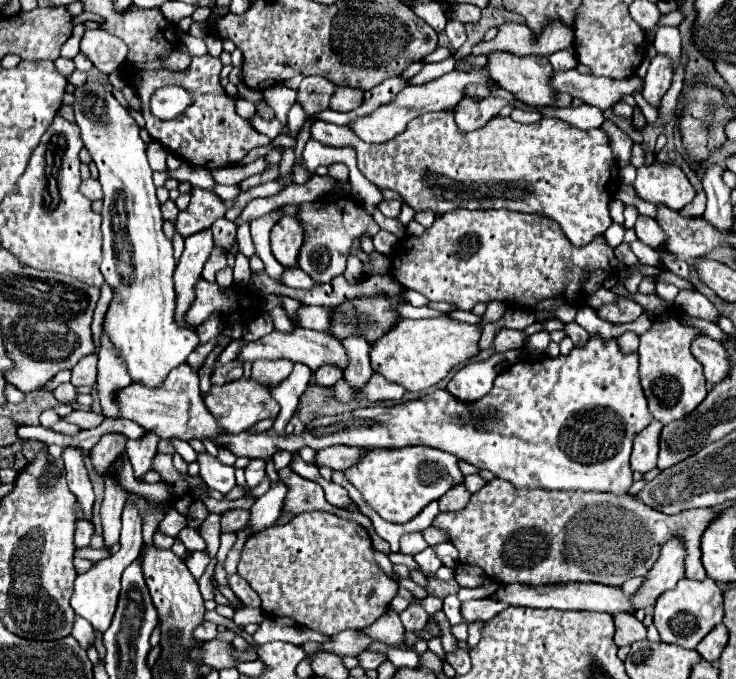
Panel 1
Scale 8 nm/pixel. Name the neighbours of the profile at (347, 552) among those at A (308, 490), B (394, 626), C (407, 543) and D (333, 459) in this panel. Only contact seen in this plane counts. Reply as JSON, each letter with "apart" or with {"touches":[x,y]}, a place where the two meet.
{"A":{"touches":[326,511]},"B":{"touches":[375,621]},"C":"apart","D":"apart"}

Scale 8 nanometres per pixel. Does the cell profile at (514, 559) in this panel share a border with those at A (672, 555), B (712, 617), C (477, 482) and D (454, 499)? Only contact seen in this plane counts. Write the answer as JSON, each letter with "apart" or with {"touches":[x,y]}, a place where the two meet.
{"A":{"touches":[661,551]},"B":{"touches":[695,579]},"C":{"touches":[480,488]},"D":{"touches":[459,509]}}

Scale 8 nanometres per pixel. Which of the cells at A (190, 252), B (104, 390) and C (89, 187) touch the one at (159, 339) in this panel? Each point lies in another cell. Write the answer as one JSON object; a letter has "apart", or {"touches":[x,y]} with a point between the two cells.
{"A":{"touches":[174,303]},"B":{"touches":[119,352]},"C":{"touches":[102,189]}}

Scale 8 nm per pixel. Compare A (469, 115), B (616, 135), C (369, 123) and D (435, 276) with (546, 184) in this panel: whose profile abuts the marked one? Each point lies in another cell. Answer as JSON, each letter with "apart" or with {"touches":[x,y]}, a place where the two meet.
{"A":{"touches":[468,131]},"B":{"touches":[610,146]},"C":{"touches":[395,135]},"D":{"touches":[527,214]}}

